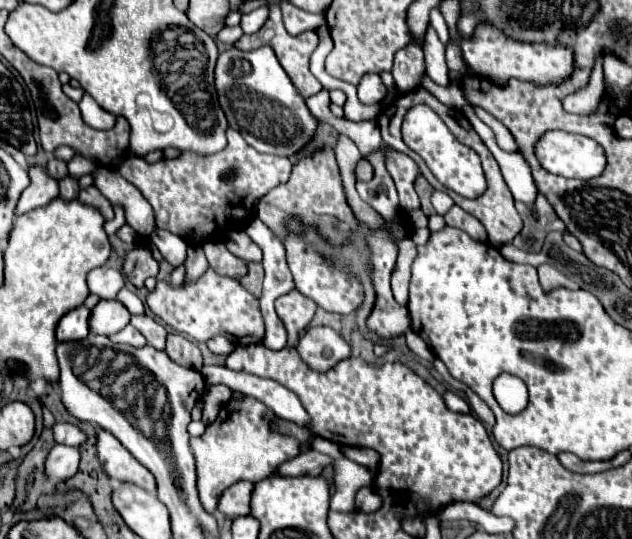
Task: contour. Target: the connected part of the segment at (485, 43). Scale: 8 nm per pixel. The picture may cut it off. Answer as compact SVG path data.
M480 25L472 39L462 39L460 43L464 51L464 59L476 75L484 77L500 77L510 79L516 77L520 81L532 81L536 85L560 83L566 75L572 73L572 51L558 47L558 45L544 45L544 43L518 43L510 41L494 29L492 25Z

